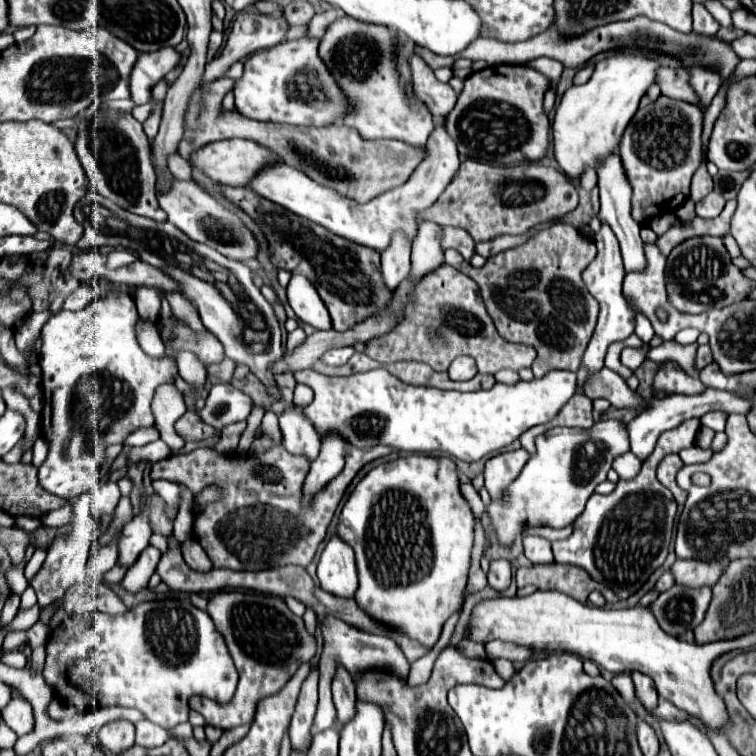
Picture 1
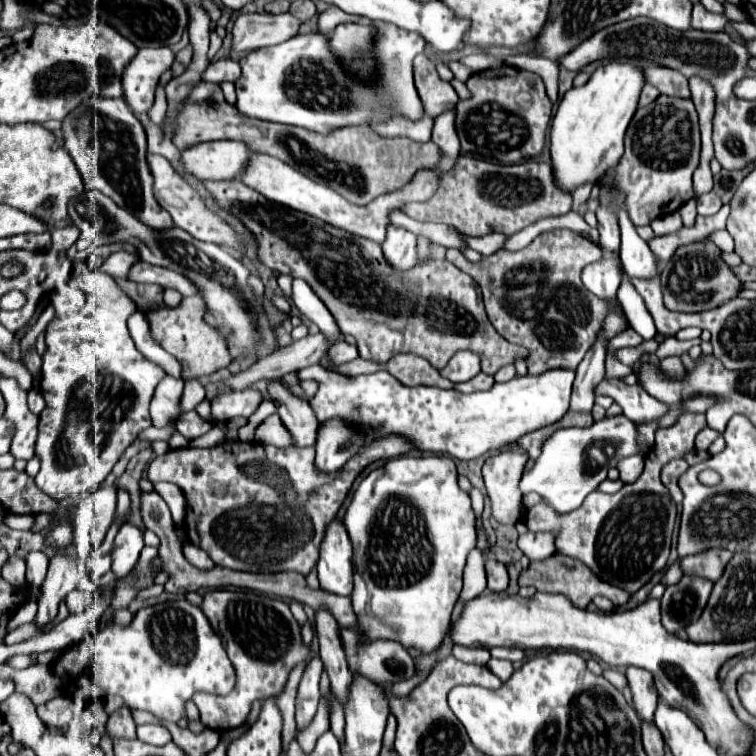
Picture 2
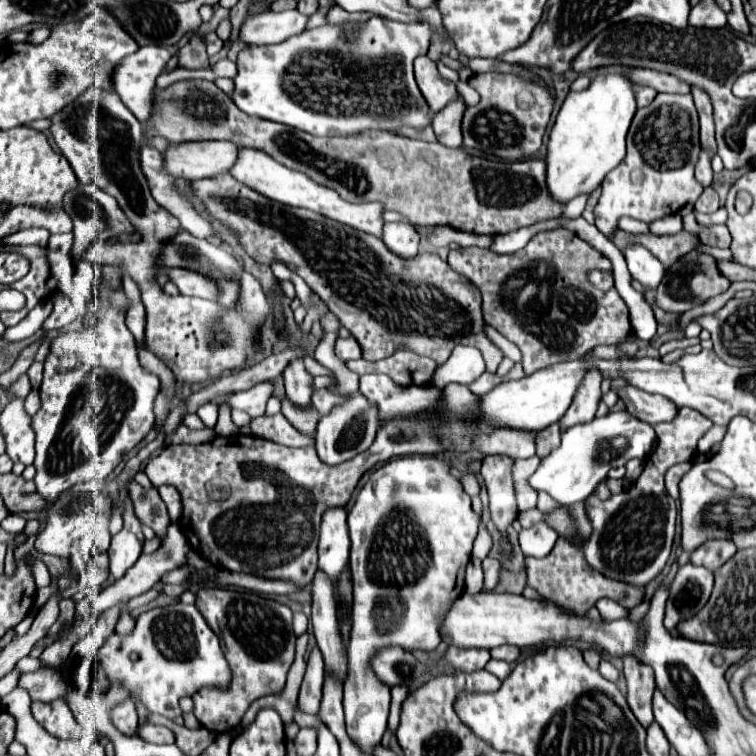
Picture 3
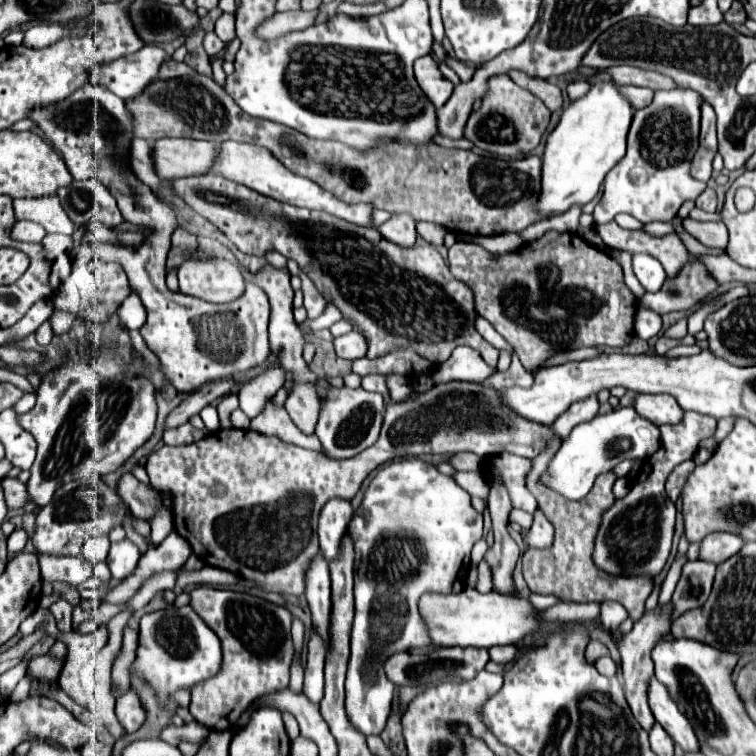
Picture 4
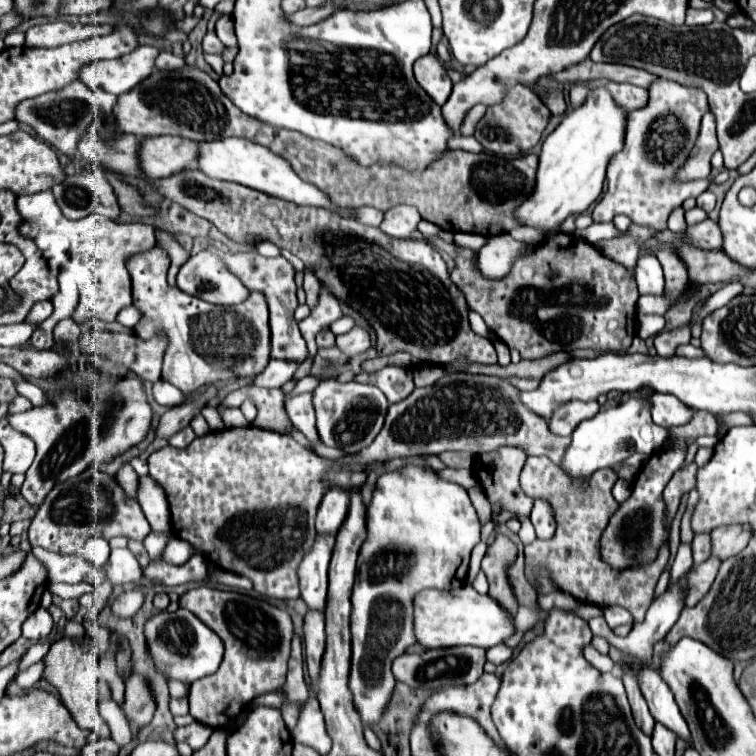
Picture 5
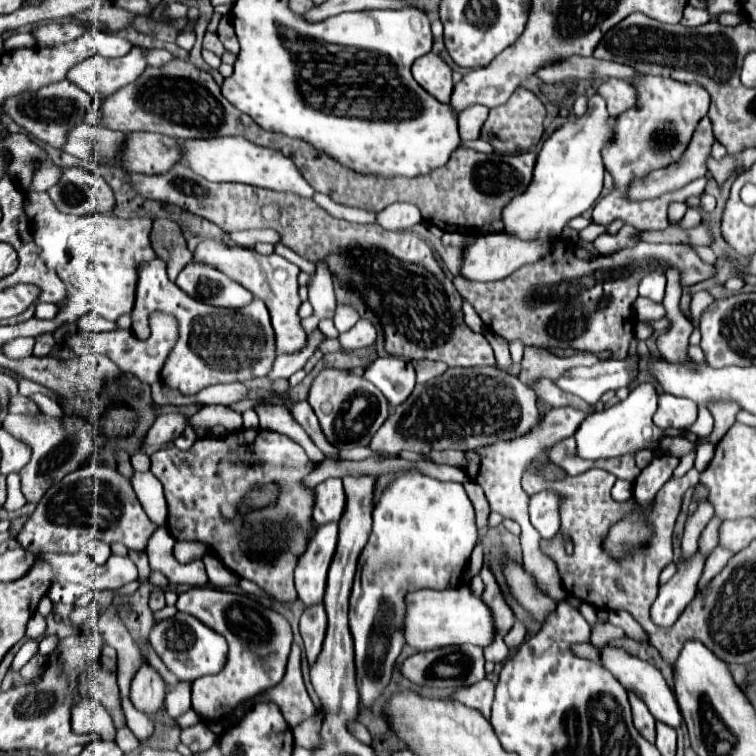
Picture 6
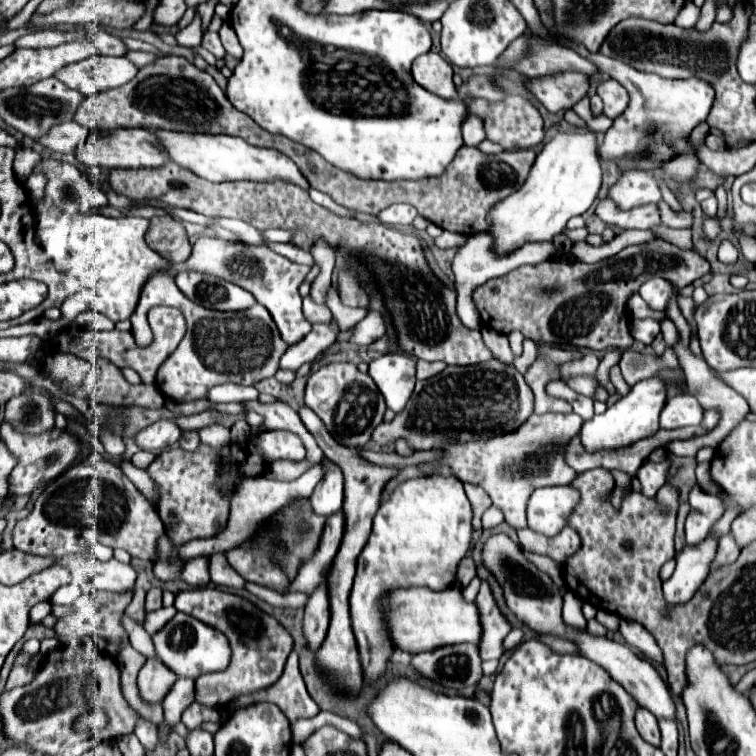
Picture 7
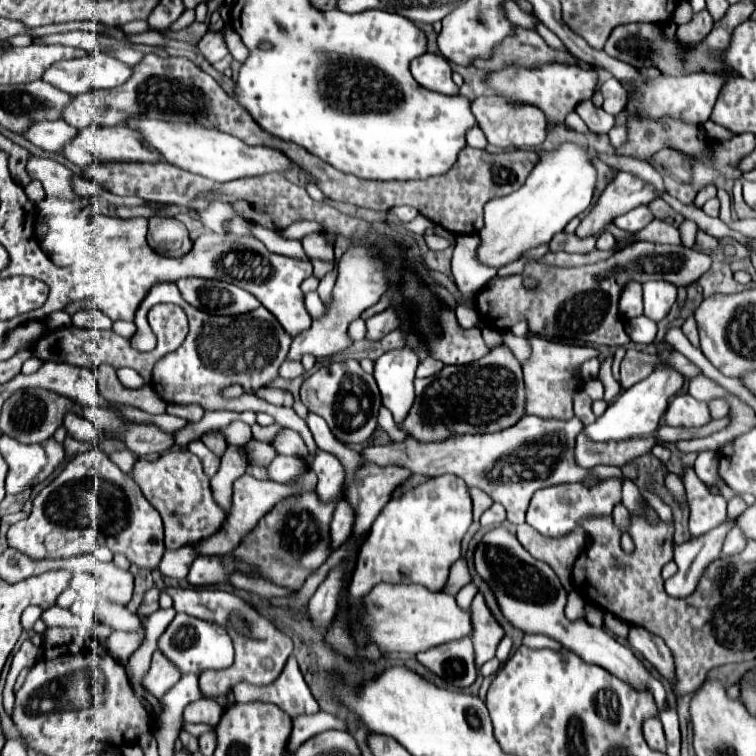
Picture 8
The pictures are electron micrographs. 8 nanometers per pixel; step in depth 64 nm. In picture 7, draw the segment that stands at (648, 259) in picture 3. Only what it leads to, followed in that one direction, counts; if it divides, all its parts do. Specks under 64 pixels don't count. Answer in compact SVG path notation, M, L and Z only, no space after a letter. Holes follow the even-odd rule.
M654 276L640 286L640 296L652 310L664 310L668 298L672 296L672 284L660 276Z

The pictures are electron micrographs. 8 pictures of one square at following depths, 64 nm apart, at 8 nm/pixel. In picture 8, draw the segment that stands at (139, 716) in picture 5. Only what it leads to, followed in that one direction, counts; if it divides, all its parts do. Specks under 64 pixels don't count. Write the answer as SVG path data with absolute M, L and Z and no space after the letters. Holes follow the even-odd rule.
M162 652L152 654L152 664L150 670L142 678L142 686L146 692L150 692L154 698L162 698L176 682L180 680L178 668L164 658Z

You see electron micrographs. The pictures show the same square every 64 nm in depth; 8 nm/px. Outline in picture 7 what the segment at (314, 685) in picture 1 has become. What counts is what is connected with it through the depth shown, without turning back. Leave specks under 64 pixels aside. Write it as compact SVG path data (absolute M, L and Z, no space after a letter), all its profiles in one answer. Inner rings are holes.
M322 584L308 600L306 608L304 608L304 622L302 622L302 630L304 630L304 638L308 642L308 648L312 652L316 652L320 648L320 644L324 642L326 630L328 630L328 622L330 622L330 610L328 610L328 594L326 594L326 584Z

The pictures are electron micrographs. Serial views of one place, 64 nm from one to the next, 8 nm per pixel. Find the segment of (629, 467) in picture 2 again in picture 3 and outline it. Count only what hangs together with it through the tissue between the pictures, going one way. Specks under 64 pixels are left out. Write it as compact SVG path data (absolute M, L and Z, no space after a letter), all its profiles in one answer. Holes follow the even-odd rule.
M630 460L624 468L626 468L624 478L626 478L628 482L634 482L634 480L638 478L638 474L642 472L642 460Z

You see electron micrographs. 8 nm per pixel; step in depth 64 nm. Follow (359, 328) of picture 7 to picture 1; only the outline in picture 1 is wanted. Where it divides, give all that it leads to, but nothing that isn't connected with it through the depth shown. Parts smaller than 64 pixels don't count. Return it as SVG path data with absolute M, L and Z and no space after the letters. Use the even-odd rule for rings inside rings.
M332 348L332 352L326 352L320 360L328 366L344 366L354 352L354 348Z

